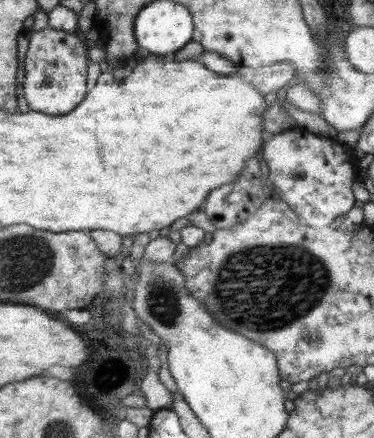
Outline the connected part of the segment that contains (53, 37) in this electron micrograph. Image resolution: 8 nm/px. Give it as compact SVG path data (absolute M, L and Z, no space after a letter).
M50 25L28 32L30 45L24 58L24 98L30 110L49 115L70 112L86 96L86 76L89 65L85 40Z

